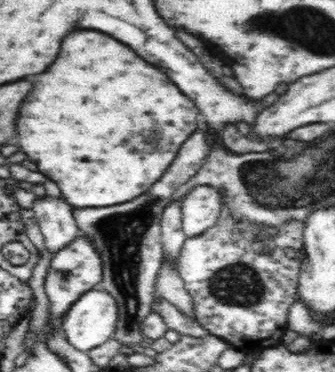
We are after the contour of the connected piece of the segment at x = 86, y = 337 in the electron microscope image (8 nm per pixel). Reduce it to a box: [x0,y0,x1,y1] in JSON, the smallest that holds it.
[64,287,118,352]

